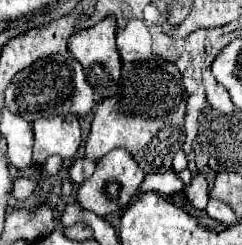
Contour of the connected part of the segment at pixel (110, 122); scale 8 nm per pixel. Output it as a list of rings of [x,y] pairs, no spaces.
[[[152,57],[142,63],[124,65],[118,93],[100,103],[94,113],[84,155],[92,161],[98,161],[100,157],[104,157],[104,153],[122,147],[134,157],[134,161],[144,169],[146,175],[166,173],[168,169],[172,169],[172,159],[176,151],[182,149],[182,143],[186,139],[186,99],[188,97],[182,85],[182,73],[174,63]]]

